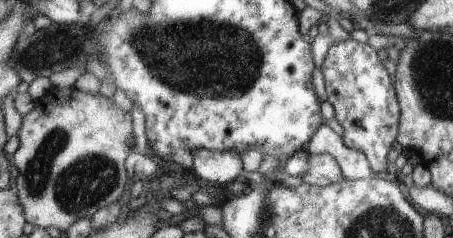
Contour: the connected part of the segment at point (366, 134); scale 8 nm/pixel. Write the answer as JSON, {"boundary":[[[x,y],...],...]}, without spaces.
{"boundary":[[[353,39],[334,41],[326,51],[320,70],[327,101],[333,108],[333,118],[342,128],[341,141],[344,146],[362,152],[376,174],[385,174],[385,158],[397,135],[400,109],[393,81],[378,59],[376,51],[368,43],[359,43]]]}

